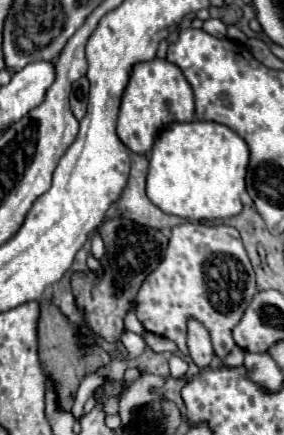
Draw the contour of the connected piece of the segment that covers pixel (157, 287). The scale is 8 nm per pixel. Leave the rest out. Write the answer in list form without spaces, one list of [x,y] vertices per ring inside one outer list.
[[[185,222],[181,226],[171,228],[167,256],[143,282],[143,286],[137,294],[135,314],[137,314],[139,322],[149,332],[173,340],[183,354],[187,354],[187,344],[185,344],[185,340],[187,340],[187,320],[197,318],[211,332],[215,354],[219,358],[225,358],[231,352],[231,348],[235,346],[231,330],[241,320],[243,310],[247,308],[247,304],[251,302],[255,292],[257,292],[255,272],[253,272],[253,266],[247,258],[247,252],[243,248],[239,232],[233,226],[225,226],[225,224],[209,226],[209,224],[201,224],[201,222]]]

